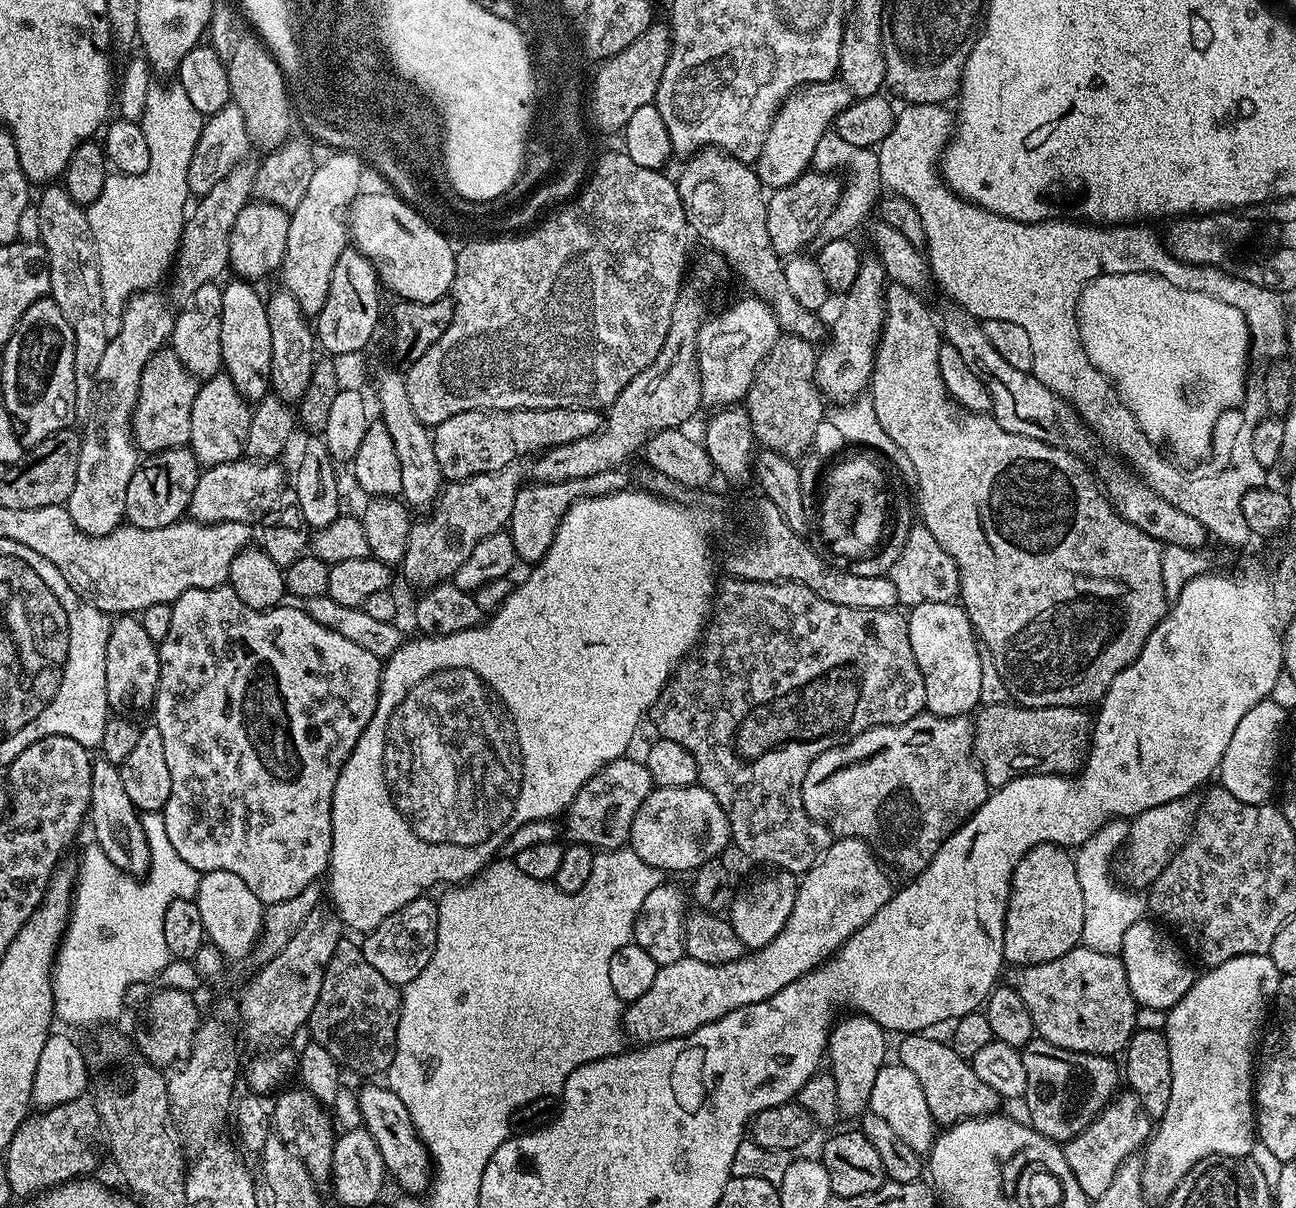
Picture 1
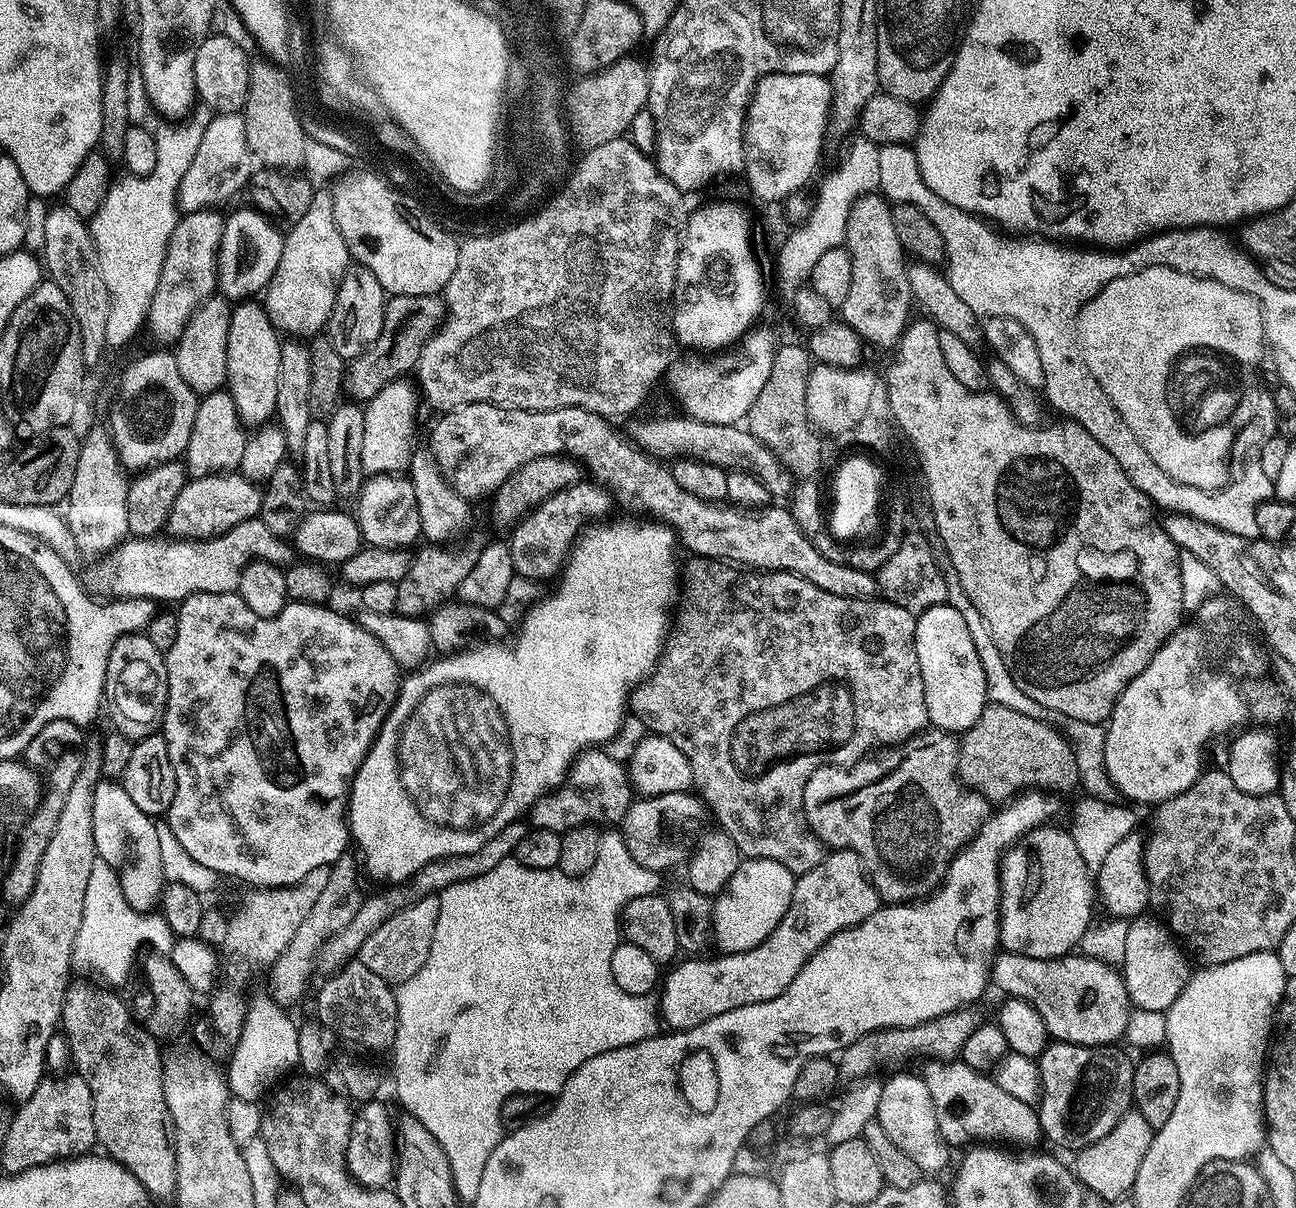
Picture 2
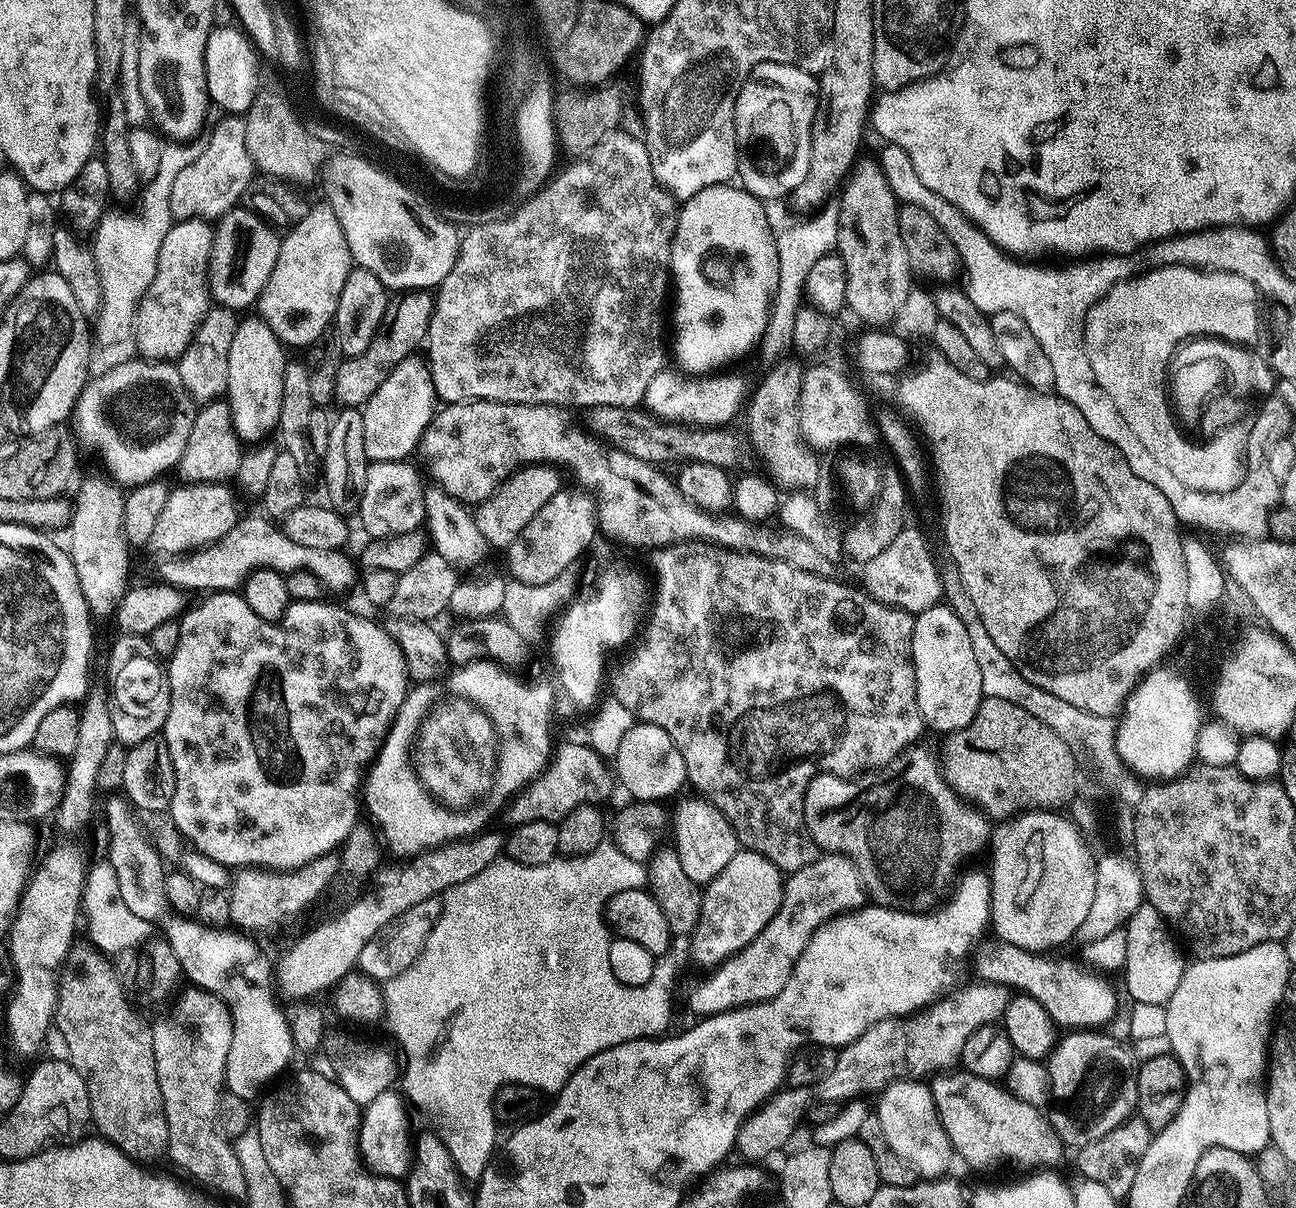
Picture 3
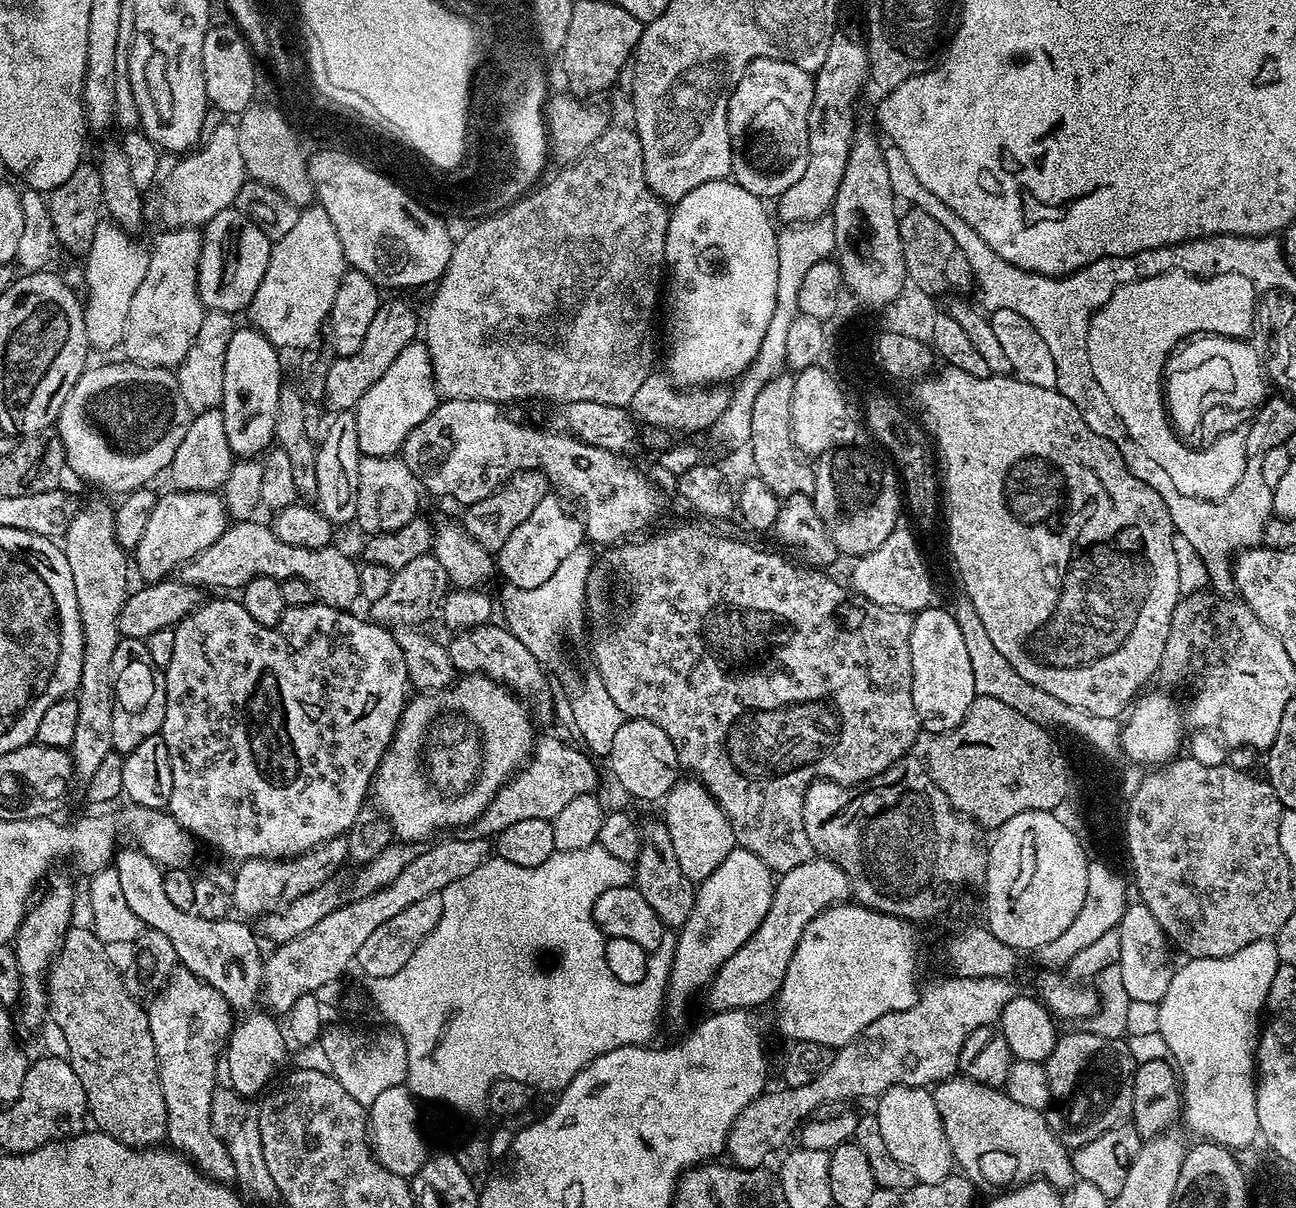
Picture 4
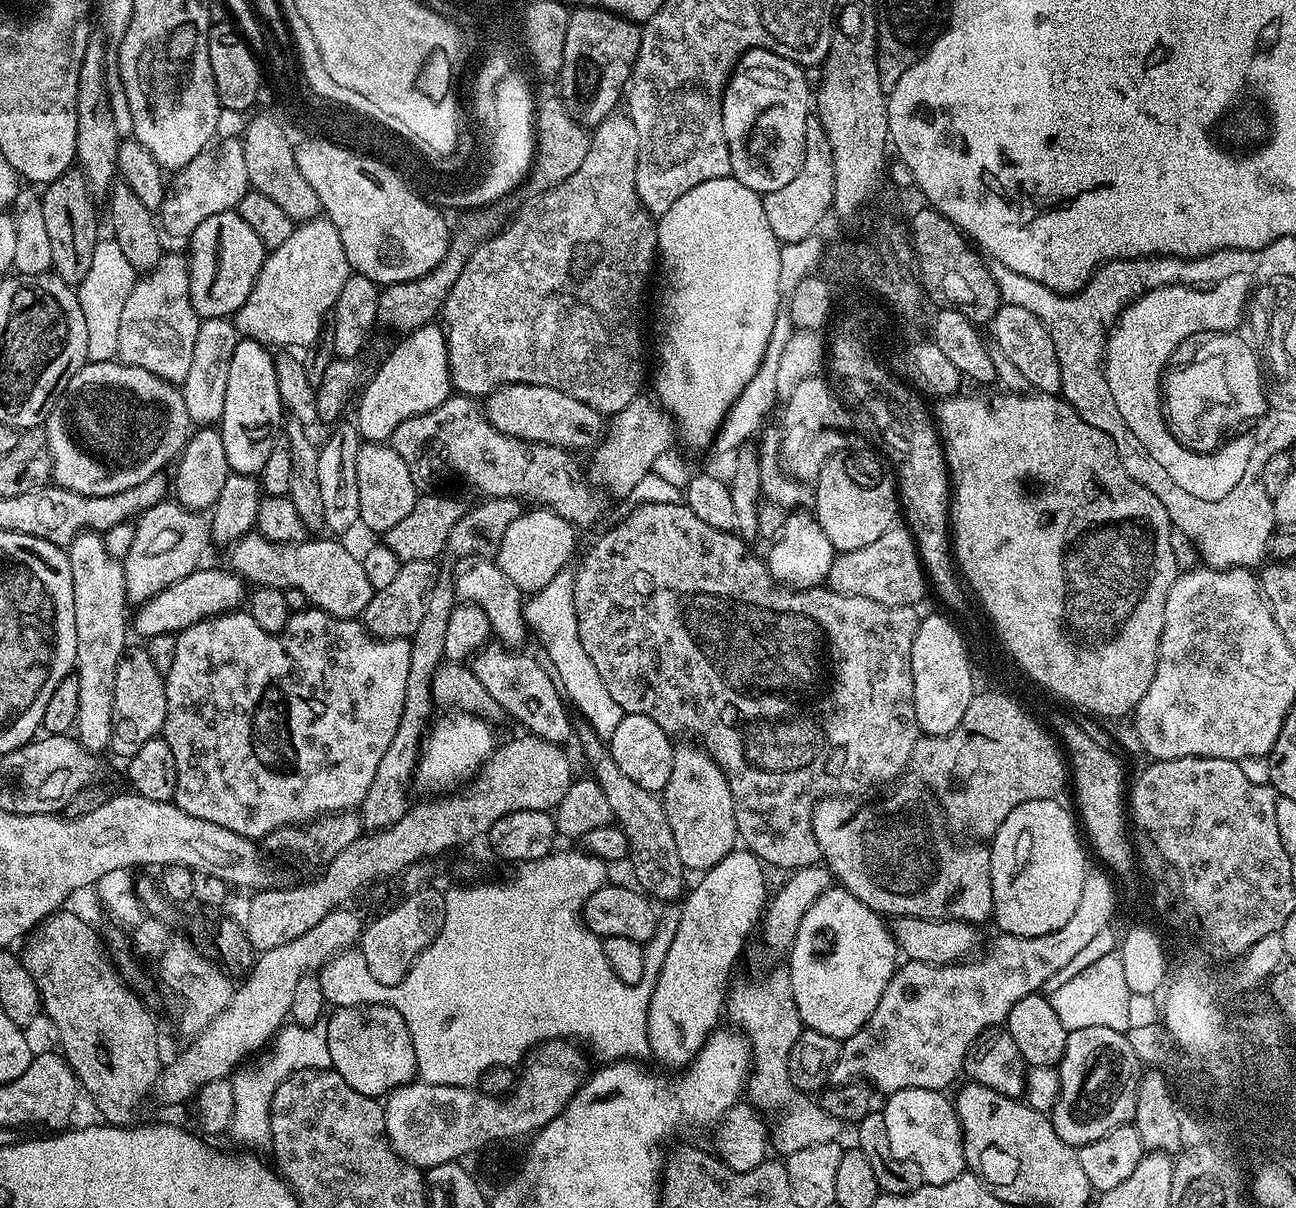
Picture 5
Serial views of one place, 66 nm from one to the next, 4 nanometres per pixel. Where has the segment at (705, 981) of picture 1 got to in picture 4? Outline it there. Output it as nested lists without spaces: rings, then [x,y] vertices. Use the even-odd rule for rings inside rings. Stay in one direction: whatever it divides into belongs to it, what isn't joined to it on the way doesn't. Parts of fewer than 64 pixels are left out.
[[[827,858],[807,860],[802,862],[802,866],[794,866],[794,870],[783,873],[775,881],[770,910],[766,910],[766,918],[762,918],[758,930],[754,930],[754,934],[750,934],[748,941],[723,963],[713,977],[713,981],[706,992],[711,1004],[710,1008],[715,1011],[756,1010],[759,1004],[766,1003],[768,999],[769,1003],[780,991],[782,982],[786,978],[786,970],[790,966],[790,958],[794,954],[808,923],[819,912],[824,912],[834,904],[845,903],[852,895],[850,878],[842,868]]]

